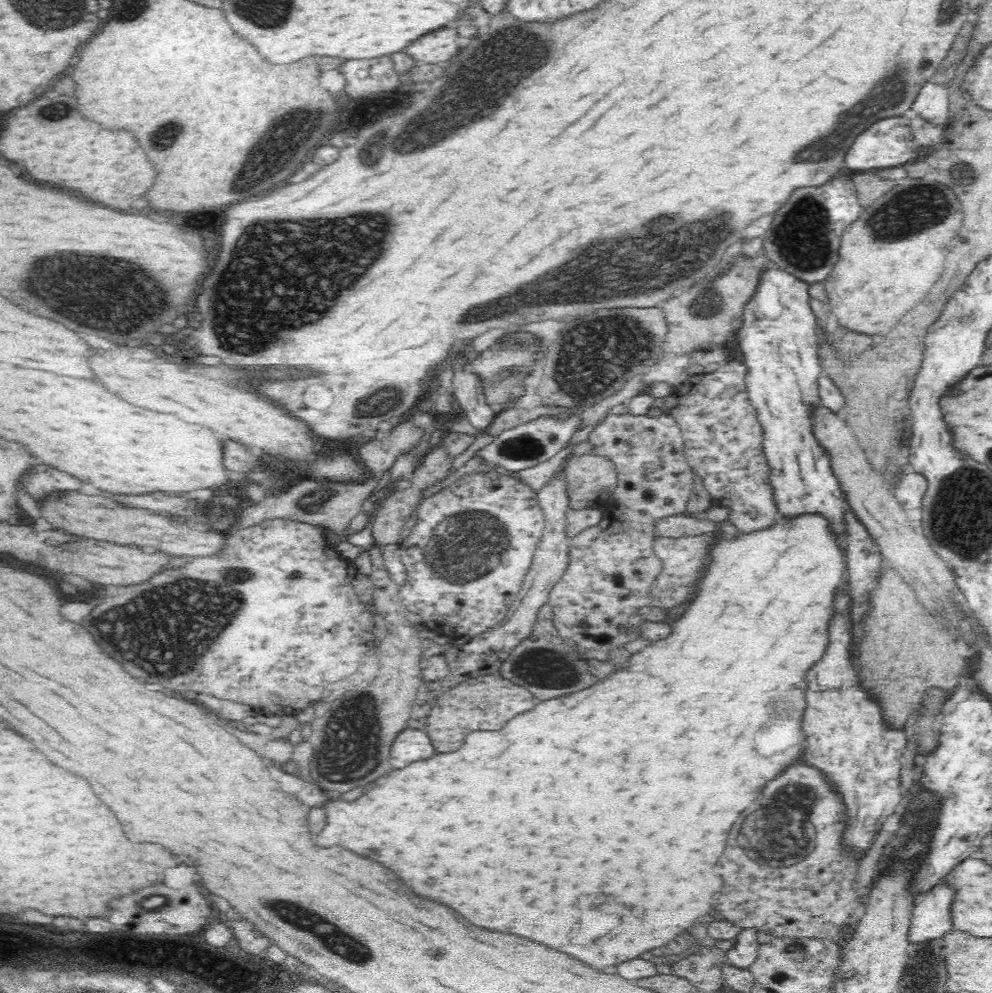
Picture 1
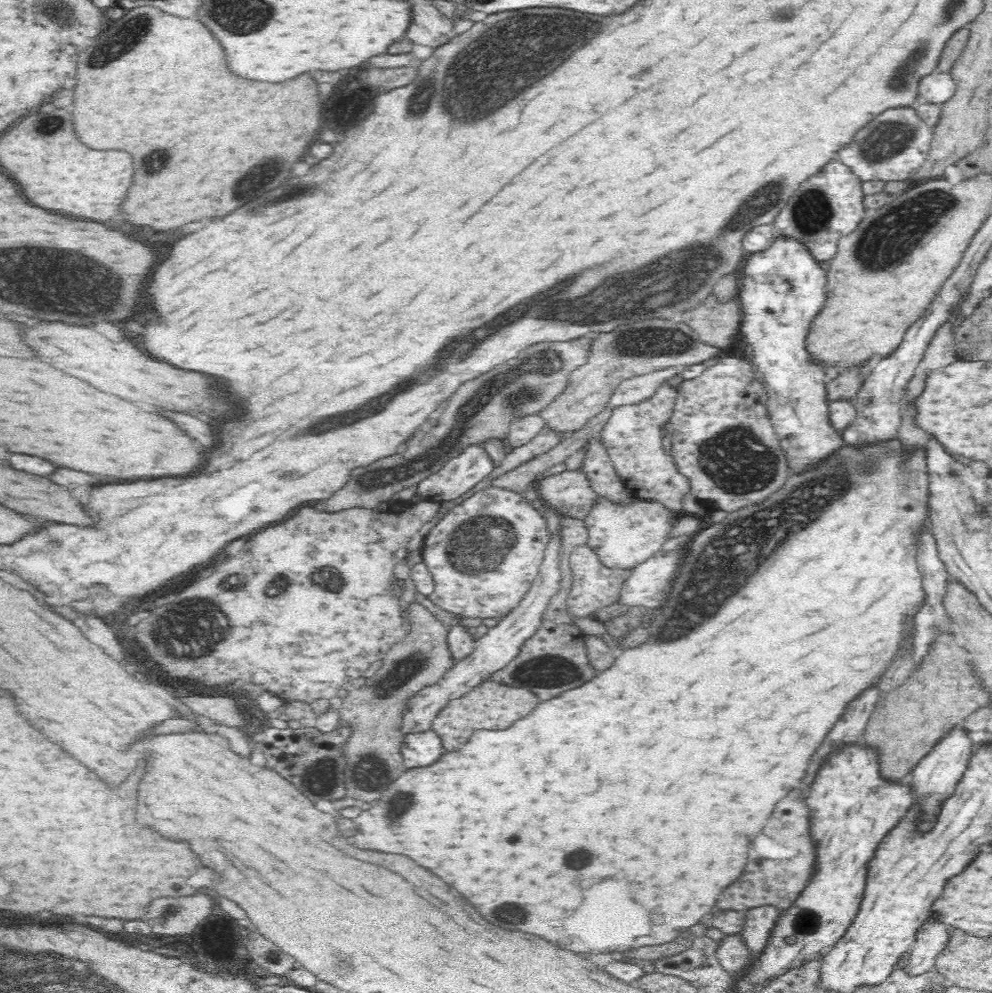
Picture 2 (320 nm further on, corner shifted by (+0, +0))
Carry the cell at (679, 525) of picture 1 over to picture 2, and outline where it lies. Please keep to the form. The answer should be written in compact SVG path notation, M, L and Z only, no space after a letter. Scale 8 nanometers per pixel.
M592 436L585 447L586 454L581 468L590 479L594 492L614 504L630 504L632 497L623 482L615 475L611 460L599 443L598 436Z

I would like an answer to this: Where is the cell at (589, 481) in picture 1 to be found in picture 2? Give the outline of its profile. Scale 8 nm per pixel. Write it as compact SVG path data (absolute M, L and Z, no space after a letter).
M561 467L556 474L539 478L536 487L540 504L552 508L561 516L580 520L583 520L600 497L594 492L582 468L566 470Z

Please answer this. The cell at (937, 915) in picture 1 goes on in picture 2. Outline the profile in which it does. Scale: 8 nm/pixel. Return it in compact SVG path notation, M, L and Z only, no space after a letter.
M934 918L926 920L918 930L918 938L913 942L905 969L910 975L925 974L935 970L936 956L948 944L948 926Z

